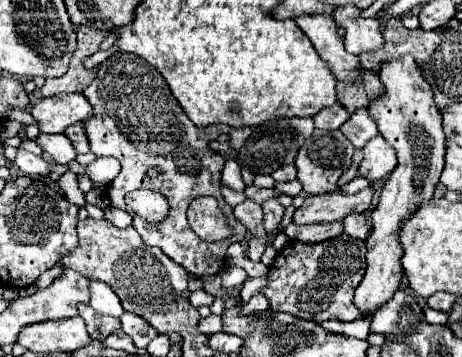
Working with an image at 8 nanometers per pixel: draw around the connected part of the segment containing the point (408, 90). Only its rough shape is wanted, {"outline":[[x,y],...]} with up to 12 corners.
{"outline":[[411,56],[391,60],[369,106],[399,164],[371,214],[353,296],[373,314],[399,290],[397,230],[433,198],[445,134]]}

